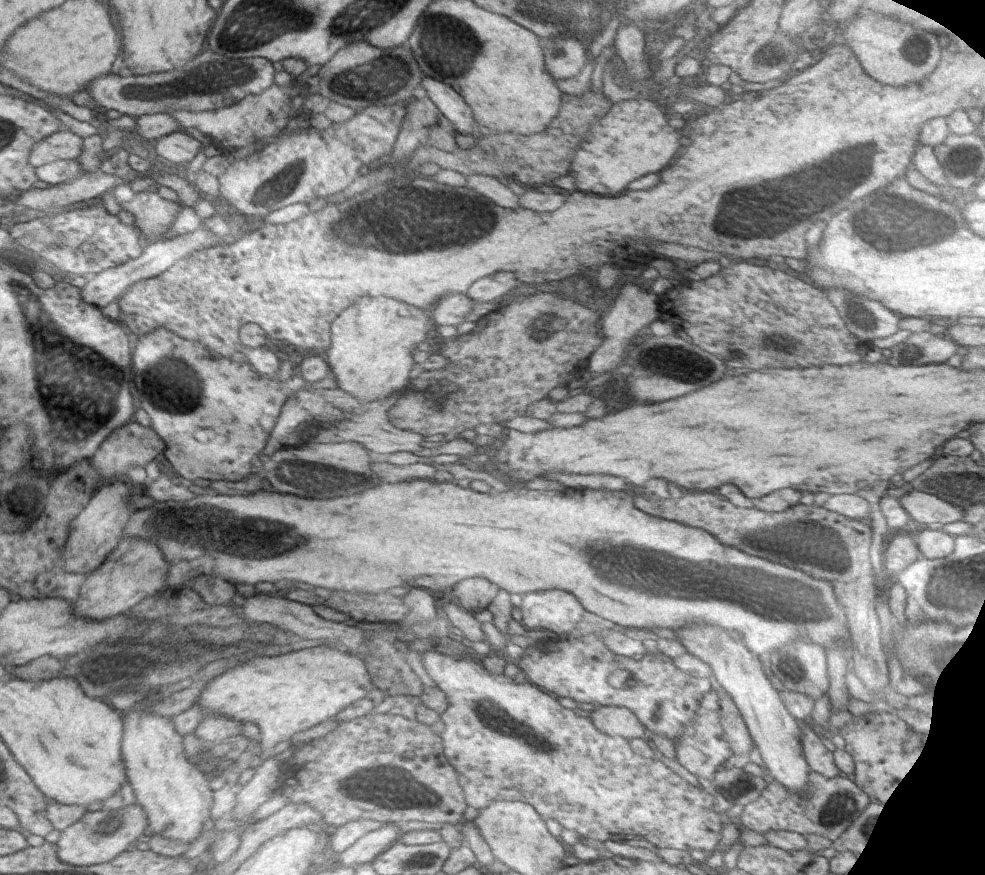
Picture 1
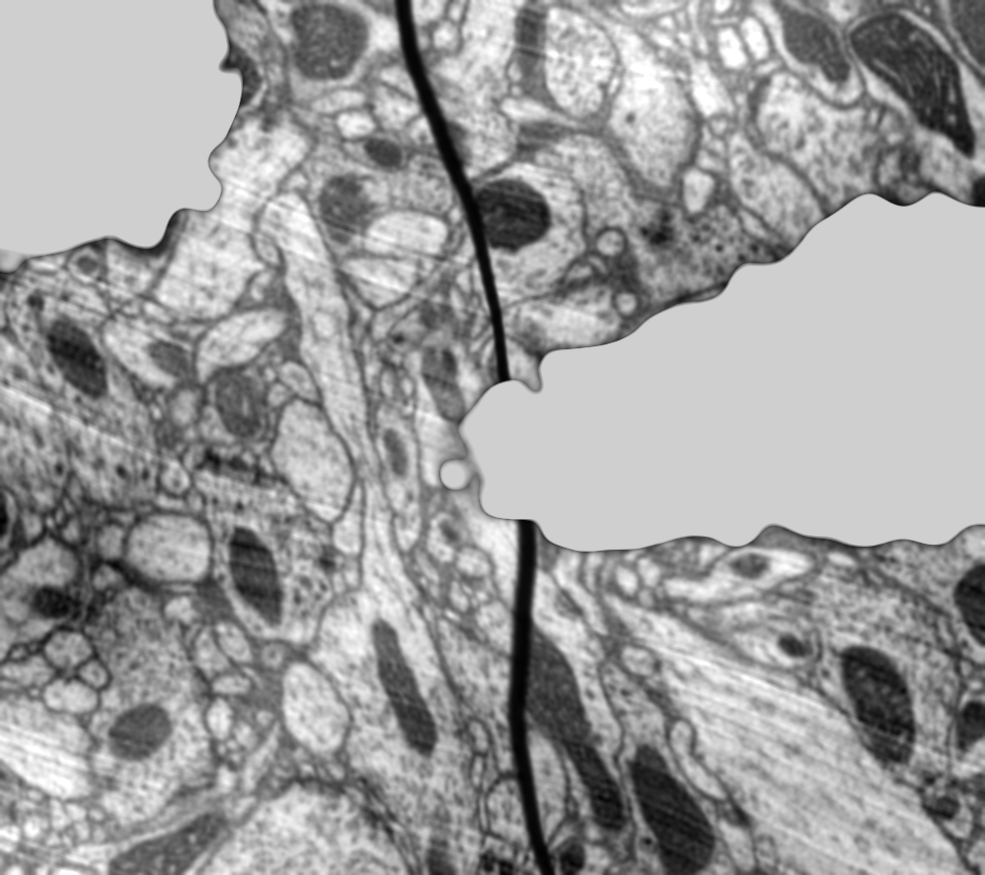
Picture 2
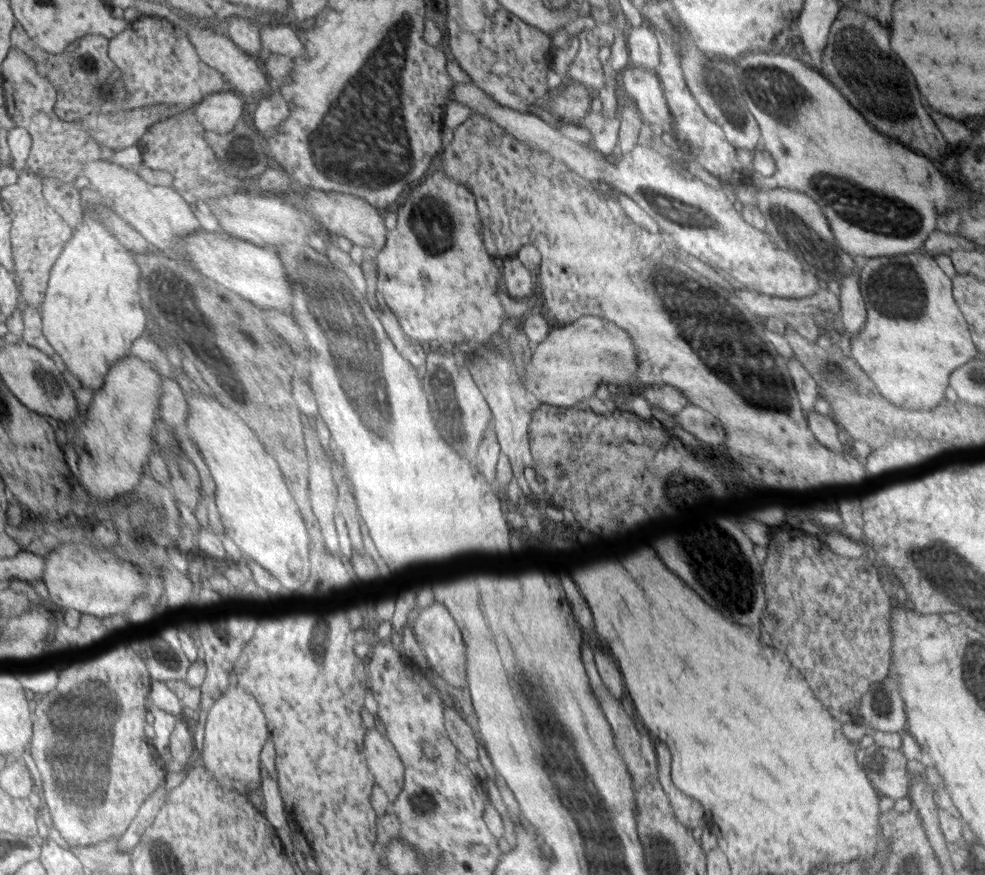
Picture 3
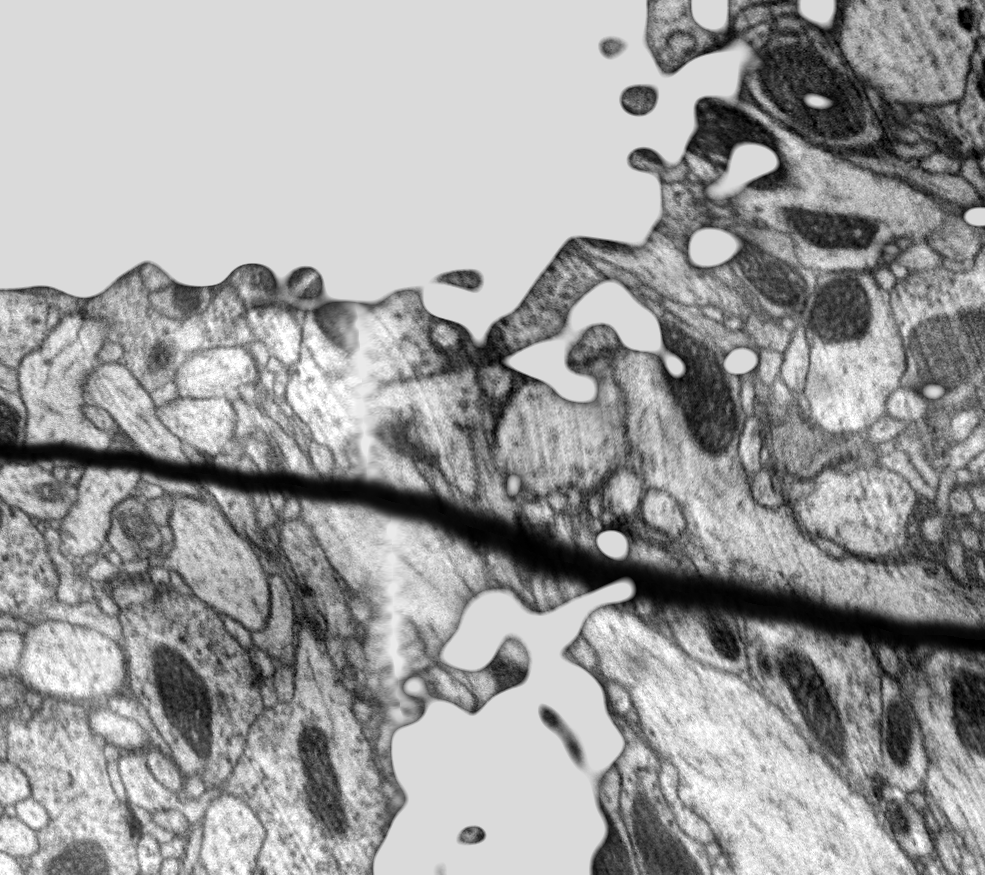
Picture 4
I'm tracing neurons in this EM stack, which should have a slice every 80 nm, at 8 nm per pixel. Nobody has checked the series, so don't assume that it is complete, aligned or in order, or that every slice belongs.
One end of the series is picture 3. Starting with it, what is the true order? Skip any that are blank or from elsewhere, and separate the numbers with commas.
3, 1, 4, 2

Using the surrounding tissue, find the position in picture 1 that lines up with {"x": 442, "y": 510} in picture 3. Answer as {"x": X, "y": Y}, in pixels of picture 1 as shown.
{"x": 380, "y": 524}

